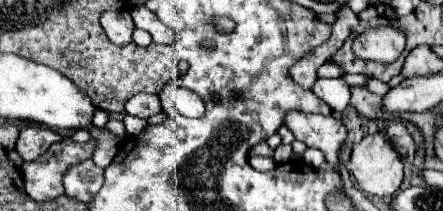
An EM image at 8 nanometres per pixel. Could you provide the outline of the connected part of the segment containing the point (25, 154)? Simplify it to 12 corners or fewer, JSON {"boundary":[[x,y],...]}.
{"boundary":[[22,127],[16,151],[36,161],[62,137],[44,127]]}

